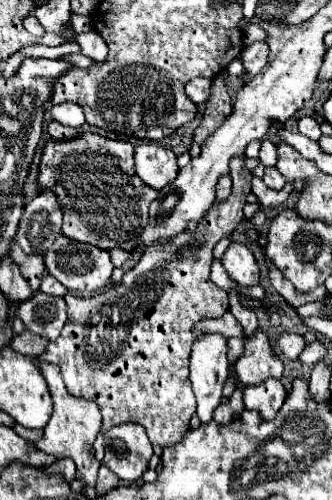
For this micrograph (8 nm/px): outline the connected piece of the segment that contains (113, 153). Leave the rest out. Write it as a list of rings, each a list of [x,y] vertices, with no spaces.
[[[96,133],[46,141],[40,159],[38,191],[56,193],[64,215],[64,237],[100,249],[122,247],[124,251],[134,251],[138,247],[138,239],[148,225],[148,207],[158,197],[158,191],[142,183],[136,175],[132,155],[132,143],[100,137]]]

